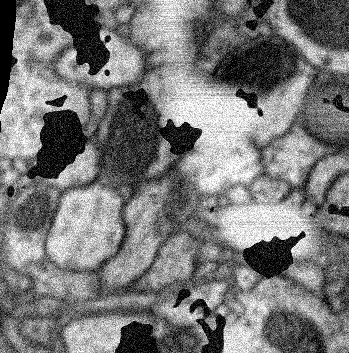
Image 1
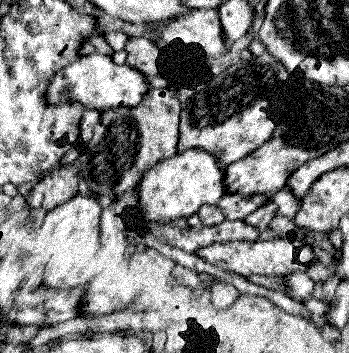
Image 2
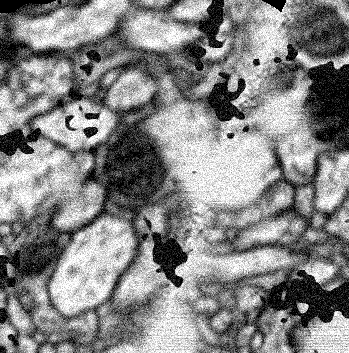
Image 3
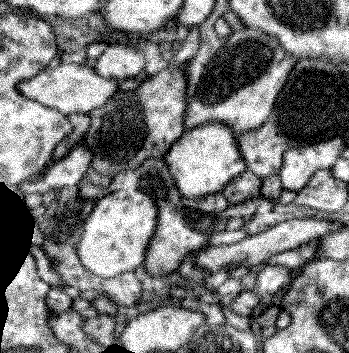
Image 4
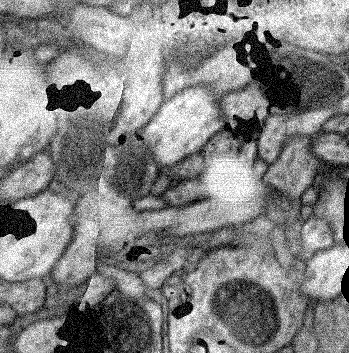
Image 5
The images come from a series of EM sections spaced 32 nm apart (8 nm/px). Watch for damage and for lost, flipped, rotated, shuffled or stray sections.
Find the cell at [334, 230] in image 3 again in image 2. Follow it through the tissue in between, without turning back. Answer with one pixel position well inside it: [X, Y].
[336, 194]

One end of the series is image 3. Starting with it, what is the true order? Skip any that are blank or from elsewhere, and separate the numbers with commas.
3, 4, 5, 1, 2

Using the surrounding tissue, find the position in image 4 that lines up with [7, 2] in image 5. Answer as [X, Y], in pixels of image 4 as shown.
[58, 2]

